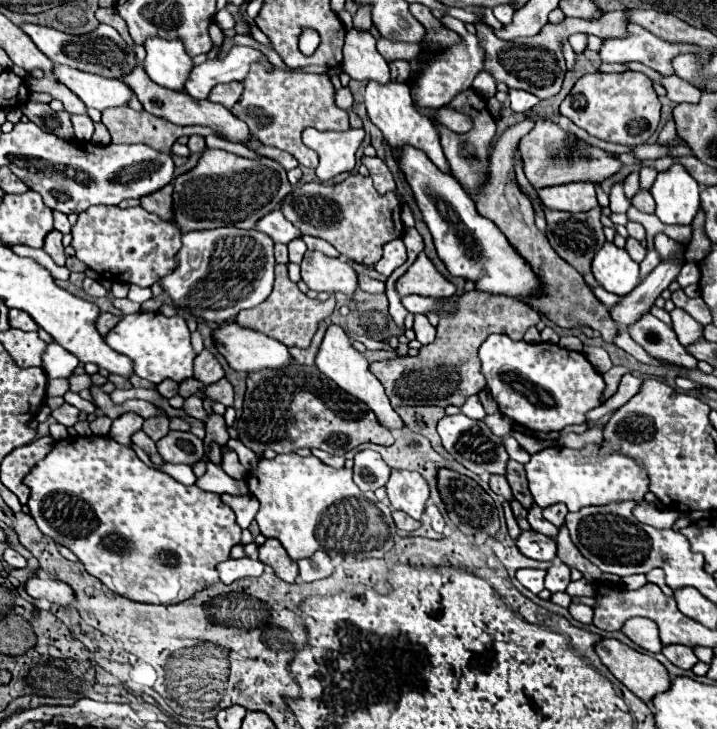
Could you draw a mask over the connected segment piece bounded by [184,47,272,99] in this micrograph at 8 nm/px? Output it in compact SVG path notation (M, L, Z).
M232 47L226 57L214 57L194 67L184 85L186 93L196 99L208 99L210 91L218 83L242 81L250 69L250 63L260 61L262 65L272 67L270 61L256 49L250 47Z

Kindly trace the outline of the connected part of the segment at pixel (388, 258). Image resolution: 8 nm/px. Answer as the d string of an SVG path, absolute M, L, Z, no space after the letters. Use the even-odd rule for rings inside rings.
M398 239L398 241L390 241L388 245L384 245L384 255L374 267L378 273L390 277L392 271L398 269L404 261L406 261L406 247L404 247L402 239Z

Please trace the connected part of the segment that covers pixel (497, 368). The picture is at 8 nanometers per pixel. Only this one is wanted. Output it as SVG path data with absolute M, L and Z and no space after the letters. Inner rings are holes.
M490 335L480 347L482 373L488 381L488 389L494 395L500 411L514 423L524 425L530 431L562 431L568 425L584 423L584 415L600 405L600 393L604 391L602 375L590 365L584 353L568 351L554 343L526 343L512 341L504 335Z

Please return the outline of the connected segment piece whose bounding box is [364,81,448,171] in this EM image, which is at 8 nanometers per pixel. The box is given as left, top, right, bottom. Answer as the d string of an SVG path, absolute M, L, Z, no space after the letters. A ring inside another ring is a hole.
M370 81L366 85L366 95L364 95L364 105L368 111L370 121L382 131L384 139L388 141L390 147L400 147L400 145L412 145L420 151L424 151L428 155L428 159L438 165L438 169L448 171L448 163L446 157L442 153L442 145L440 145L440 137L438 131L434 127L432 121L428 121L428 117L424 113L420 113L410 99L410 87L406 83L386 83L380 85L376 81Z

